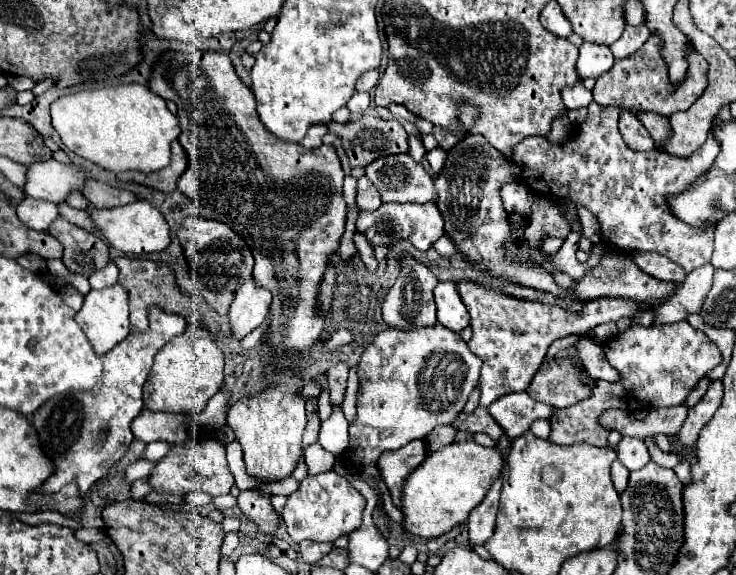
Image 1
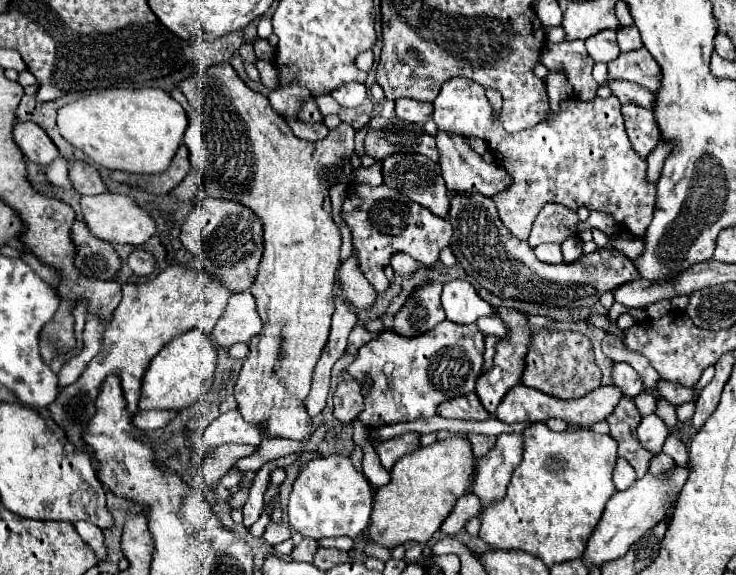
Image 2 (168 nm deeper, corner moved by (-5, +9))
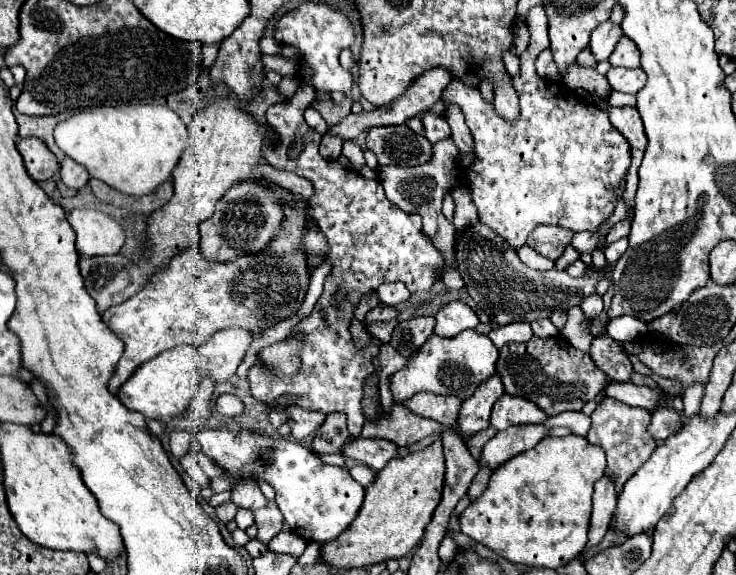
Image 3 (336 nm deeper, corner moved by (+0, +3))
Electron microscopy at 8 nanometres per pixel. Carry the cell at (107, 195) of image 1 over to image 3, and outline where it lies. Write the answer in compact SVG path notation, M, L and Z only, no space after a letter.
M64 158L60 162L60 178L62 182L72 188L72 190L80 190L88 180L90 180L90 174L84 166L80 166L78 162L74 162L72 158Z

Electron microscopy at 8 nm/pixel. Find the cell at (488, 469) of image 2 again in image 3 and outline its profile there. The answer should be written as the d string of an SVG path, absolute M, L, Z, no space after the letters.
M524 424L524 426L512 426L502 432L498 432L486 446L480 464L498 468L512 456L534 448L542 438L546 436L544 424Z

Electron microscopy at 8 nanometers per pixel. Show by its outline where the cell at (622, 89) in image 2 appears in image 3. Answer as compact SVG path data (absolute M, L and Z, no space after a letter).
M574 62L572 66L568 66L568 72L562 74L562 82L570 90L582 88L582 90L588 90L588 92L596 92L600 96L604 96L608 90L612 90L608 86L606 76L598 74L596 68L586 68L586 66L580 66L578 62Z

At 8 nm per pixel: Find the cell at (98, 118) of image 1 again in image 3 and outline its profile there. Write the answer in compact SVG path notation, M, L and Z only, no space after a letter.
M96 106L60 122L54 128L54 138L66 156L86 166L92 178L102 180L122 194L144 196L170 180L186 148L188 128L178 114L166 106Z

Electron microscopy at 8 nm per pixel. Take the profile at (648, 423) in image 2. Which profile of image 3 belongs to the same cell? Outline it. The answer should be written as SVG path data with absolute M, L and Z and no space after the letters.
M670 406L660 408L652 414L652 424L648 428L648 432L652 434L654 440L666 440L668 436L676 434L682 428L682 418L676 410L672 410Z

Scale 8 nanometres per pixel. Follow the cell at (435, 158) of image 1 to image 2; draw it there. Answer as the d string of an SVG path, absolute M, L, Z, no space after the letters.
M437 132L435 140L437 140L437 150L439 150L439 166L447 182L447 188L451 192L481 192L485 196L495 196L497 192L503 192L505 188L509 188L509 184L513 182L509 172L505 172L505 168L501 168L495 162L487 164L477 152L473 152L469 142L463 136Z

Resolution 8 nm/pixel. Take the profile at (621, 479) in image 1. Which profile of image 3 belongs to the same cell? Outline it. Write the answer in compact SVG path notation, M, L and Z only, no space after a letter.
M602 476L594 484L594 498L592 498L592 518L588 530L588 548L594 548L606 534L608 522L612 522L612 510L616 510L616 488L614 482Z

